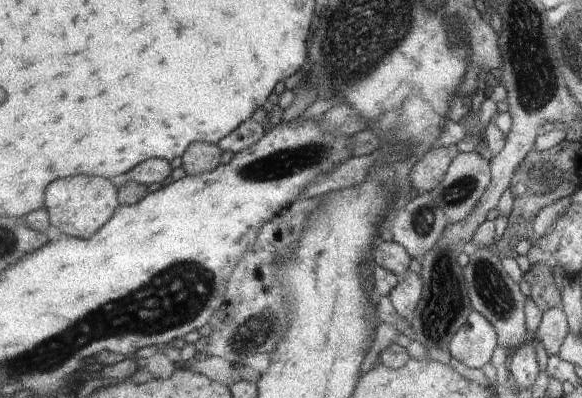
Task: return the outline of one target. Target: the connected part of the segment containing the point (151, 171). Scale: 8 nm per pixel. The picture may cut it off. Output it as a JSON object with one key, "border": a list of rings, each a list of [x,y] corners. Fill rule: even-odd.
{"border":[[[150,158],[148,161],[138,165],[138,167],[128,171],[128,173],[123,173],[109,180],[116,185],[116,189],[119,189],[122,184],[132,179],[146,186],[156,185],[156,183],[166,181],[170,177],[172,170],[172,165],[168,160]]]}

